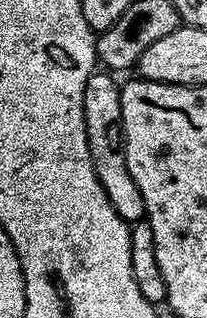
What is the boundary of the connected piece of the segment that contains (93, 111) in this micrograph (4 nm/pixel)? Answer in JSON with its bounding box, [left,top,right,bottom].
[83,70,145,222]

